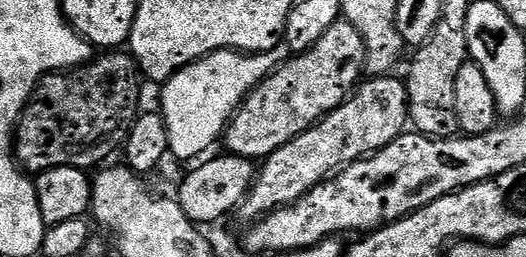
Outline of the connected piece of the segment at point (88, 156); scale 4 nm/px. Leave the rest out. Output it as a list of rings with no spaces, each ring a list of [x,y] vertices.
[[[112,49],[79,67],[45,75],[16,125],[17,164],[25,172],[39,173],[55,167],[92,169],[108,161],[103,159],[121,150],[128,130],[141,114],[139,82],[136,60],[124,49]]]

